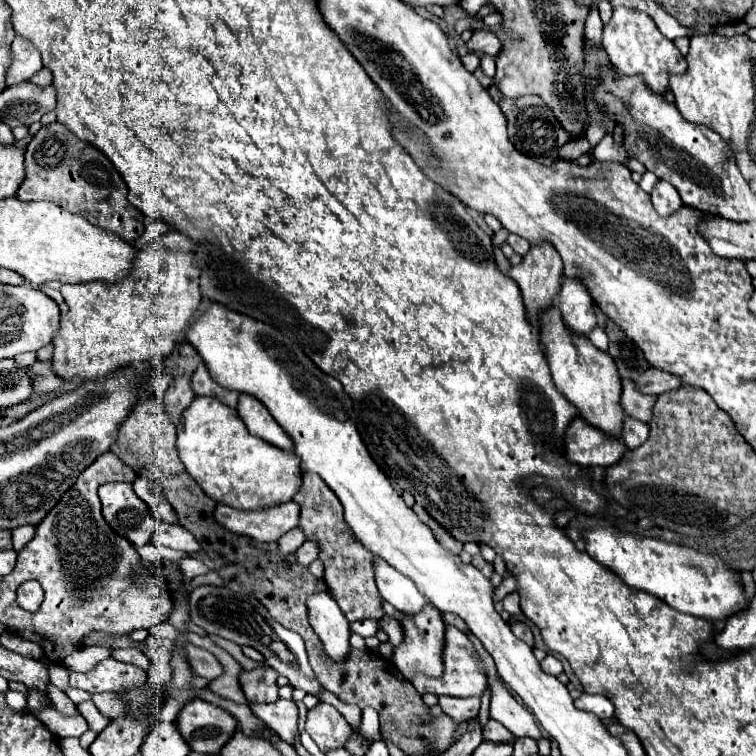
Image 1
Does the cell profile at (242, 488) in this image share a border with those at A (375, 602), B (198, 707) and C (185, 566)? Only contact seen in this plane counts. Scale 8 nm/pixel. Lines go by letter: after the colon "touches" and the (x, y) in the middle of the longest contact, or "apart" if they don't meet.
A: touches (300, 486)
B: apart
C: apart

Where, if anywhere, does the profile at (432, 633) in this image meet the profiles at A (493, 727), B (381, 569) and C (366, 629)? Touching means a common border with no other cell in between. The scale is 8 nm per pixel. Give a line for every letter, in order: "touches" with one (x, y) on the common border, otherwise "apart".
A: apart
B: touches (417, 611)
C: apart

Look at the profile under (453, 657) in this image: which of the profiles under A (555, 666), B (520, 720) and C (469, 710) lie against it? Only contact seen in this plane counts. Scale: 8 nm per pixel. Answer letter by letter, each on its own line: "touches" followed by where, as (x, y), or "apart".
A: apart
B: touches (478, 657)
C: touches (460, 697)

